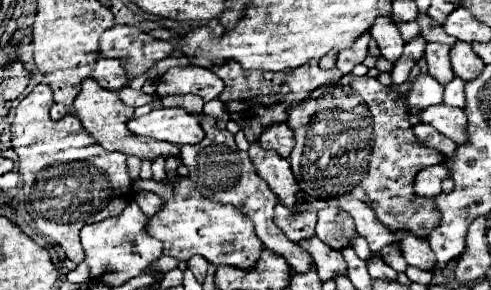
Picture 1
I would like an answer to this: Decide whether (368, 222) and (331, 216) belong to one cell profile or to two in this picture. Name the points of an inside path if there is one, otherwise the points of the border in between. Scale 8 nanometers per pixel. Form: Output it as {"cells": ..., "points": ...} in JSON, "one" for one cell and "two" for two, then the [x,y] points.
{"cells":"two","points":[[341,208],[341,210],[347,211],[352,216],[353,222],[356,226],[357,234]]}

